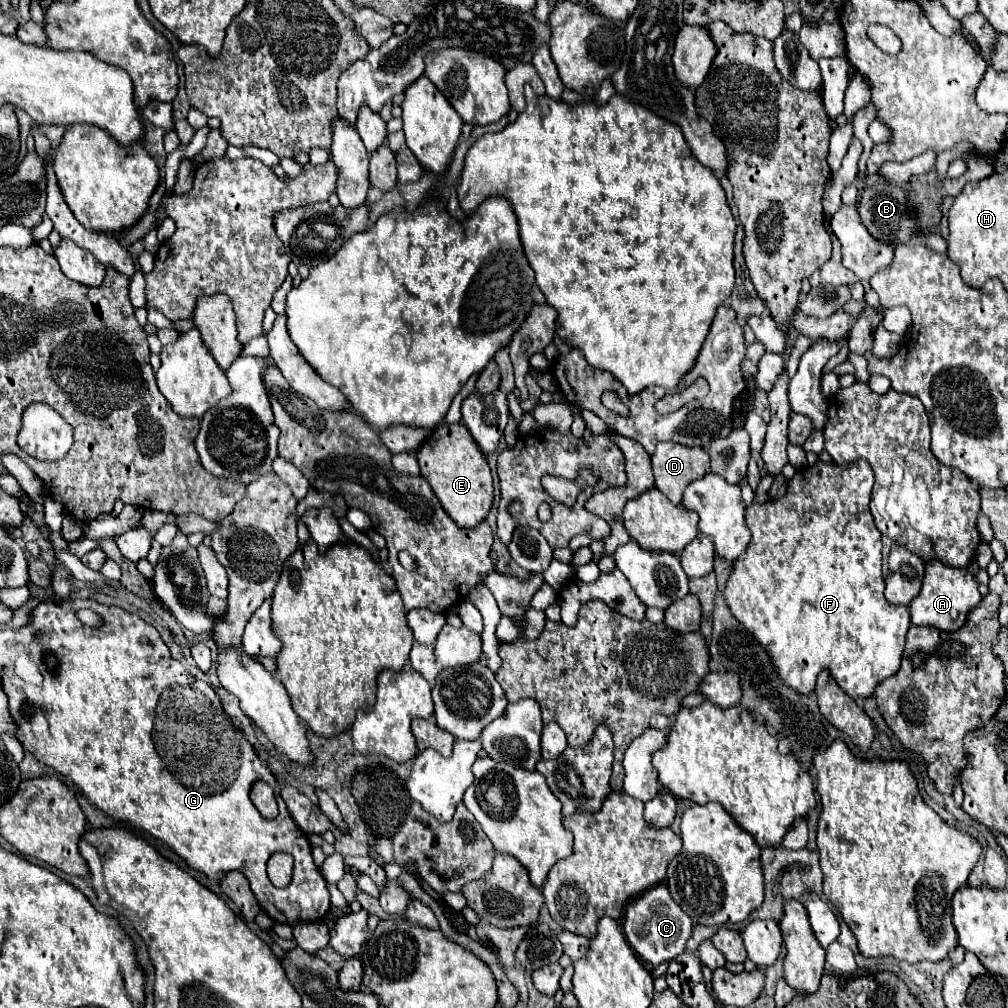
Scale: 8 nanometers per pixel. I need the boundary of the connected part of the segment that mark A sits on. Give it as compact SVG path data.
M930 560L926 564L926 574L922 580L920 594L912 600L910 618L916 626L932 626L944 632L953 632L960 629L966 622L968 612L980 602L978 584L972 578L972 574L964 568L946 568L940 560Z

